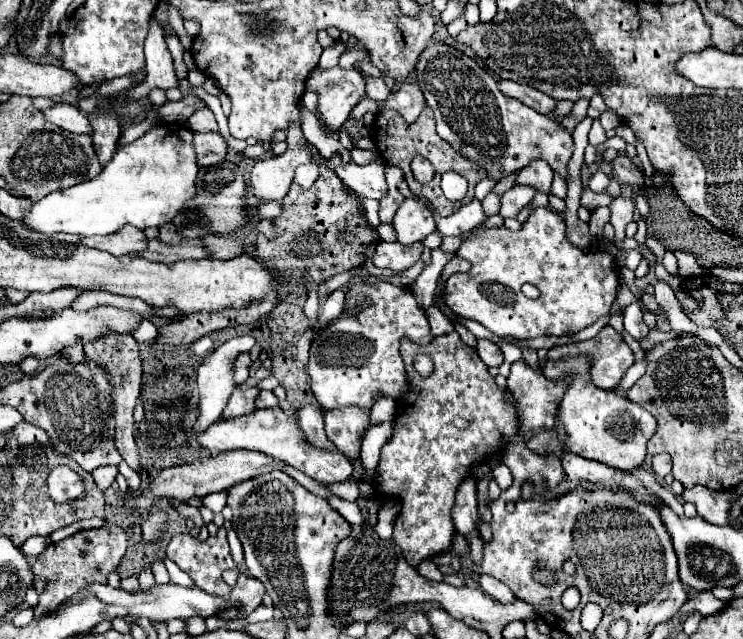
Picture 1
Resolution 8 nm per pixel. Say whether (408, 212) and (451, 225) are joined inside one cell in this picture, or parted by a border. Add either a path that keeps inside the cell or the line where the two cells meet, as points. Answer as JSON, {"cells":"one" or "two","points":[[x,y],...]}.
{"cells":"two","points":[[405,199],[415,198],[416,200],[421,201],[422,204],[425,204],[432,211],[436,223],[436,231]]}

